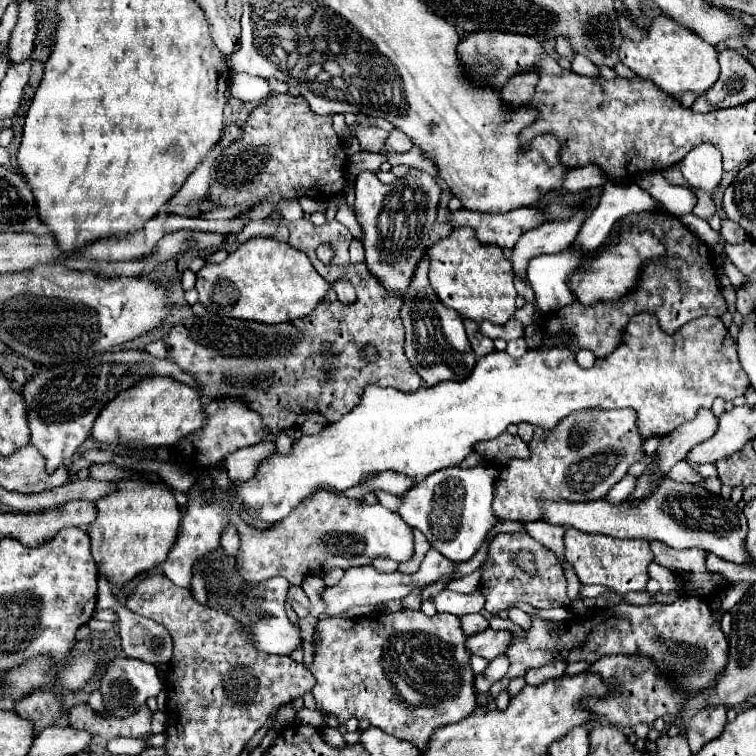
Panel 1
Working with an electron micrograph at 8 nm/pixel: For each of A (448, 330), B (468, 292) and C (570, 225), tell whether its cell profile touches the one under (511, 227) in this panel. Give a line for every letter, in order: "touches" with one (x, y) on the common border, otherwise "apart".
A: apart
B: touches (479, 239)
C: touches (528, 231)

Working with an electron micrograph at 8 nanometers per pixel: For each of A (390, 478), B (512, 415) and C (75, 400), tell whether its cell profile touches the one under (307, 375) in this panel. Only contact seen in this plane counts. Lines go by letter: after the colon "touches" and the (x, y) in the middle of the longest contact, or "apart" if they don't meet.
A: apart
B: touches (364, 390)
C: touches (185, 371)

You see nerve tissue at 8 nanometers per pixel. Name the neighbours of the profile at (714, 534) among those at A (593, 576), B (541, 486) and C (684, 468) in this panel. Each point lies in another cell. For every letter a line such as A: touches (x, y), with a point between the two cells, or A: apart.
A: touches (607, 535)
B: touches (563, 499)
C: touches (682, 482)

